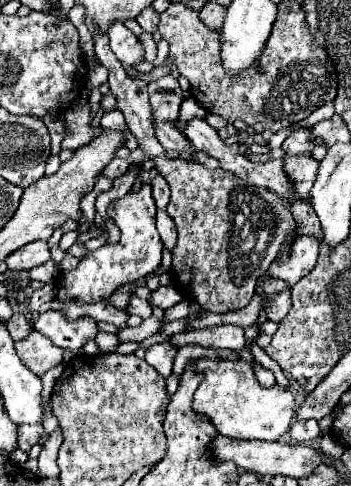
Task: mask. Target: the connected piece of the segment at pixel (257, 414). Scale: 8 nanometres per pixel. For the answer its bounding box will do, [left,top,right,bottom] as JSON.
[191,358,295,442]

